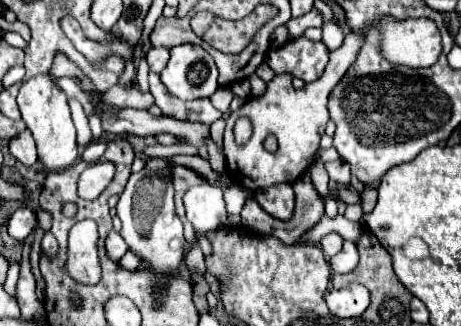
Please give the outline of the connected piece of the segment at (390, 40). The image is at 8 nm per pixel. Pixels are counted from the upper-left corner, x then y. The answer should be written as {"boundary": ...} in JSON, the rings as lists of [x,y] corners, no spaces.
{"boundary":[[[381,19],[377,23],[383,35],[383,55],[395,65],[413,69],[431,67],[441,53],[441,35],[431,19]]]}

